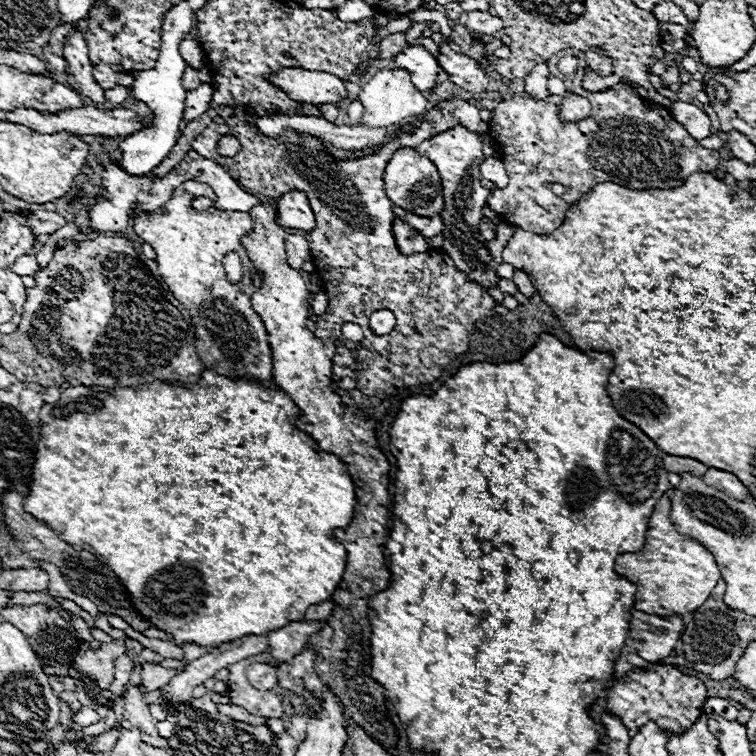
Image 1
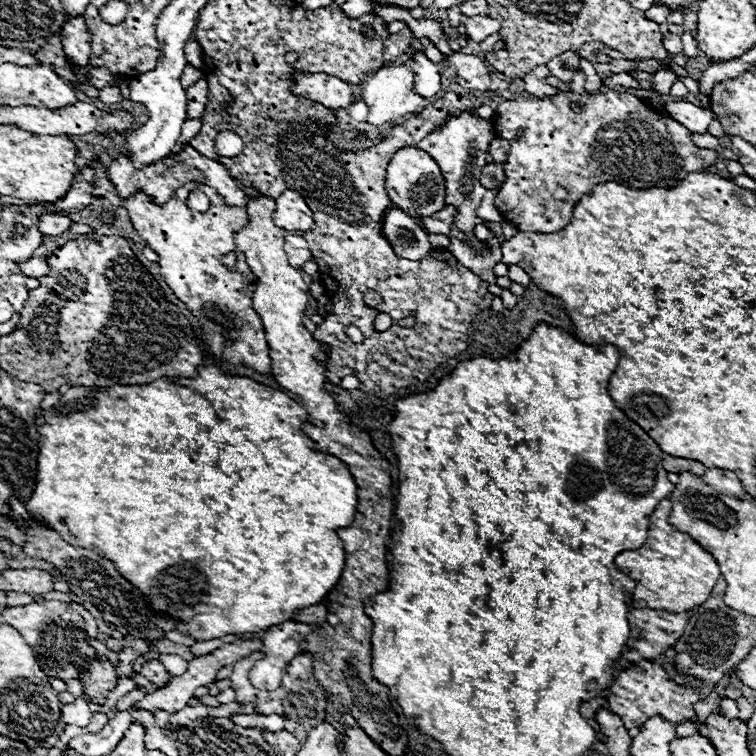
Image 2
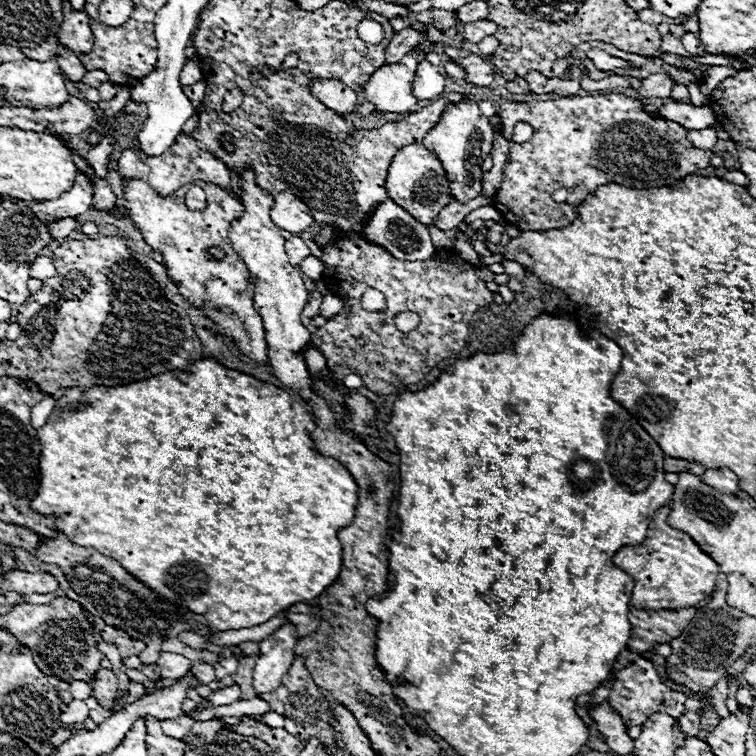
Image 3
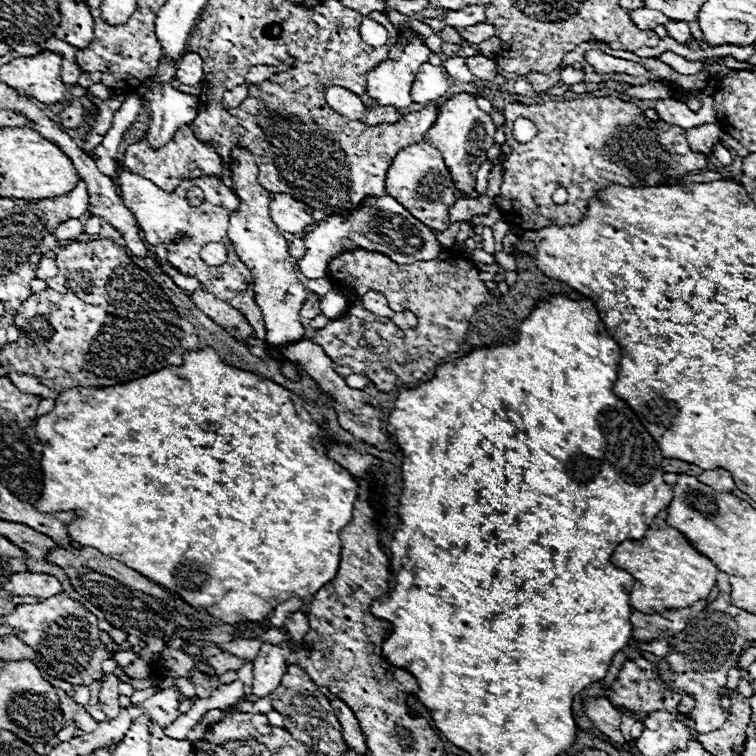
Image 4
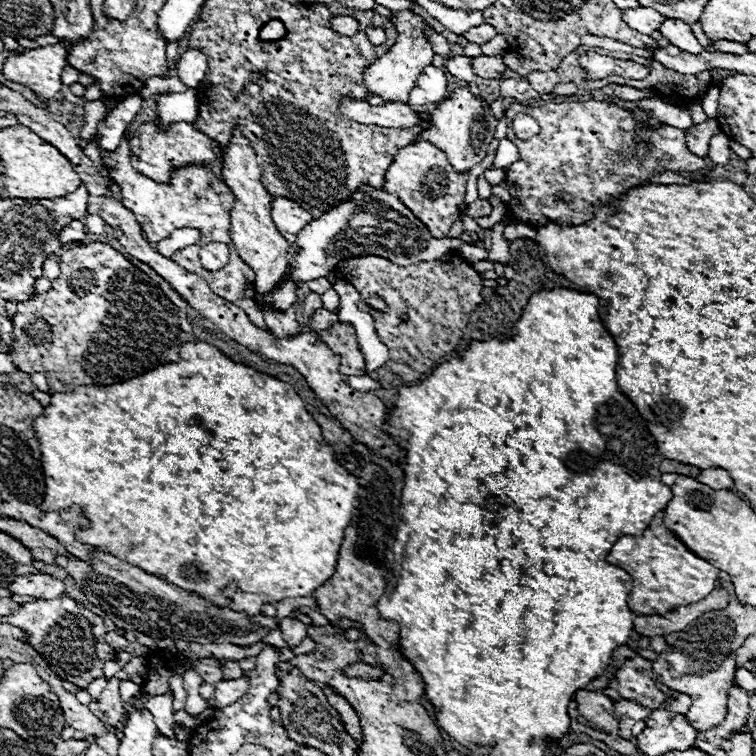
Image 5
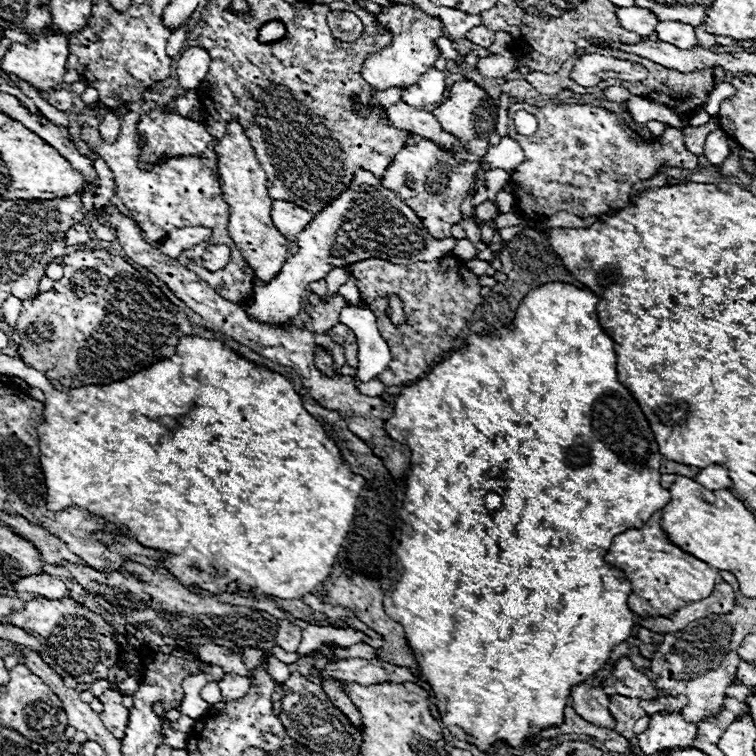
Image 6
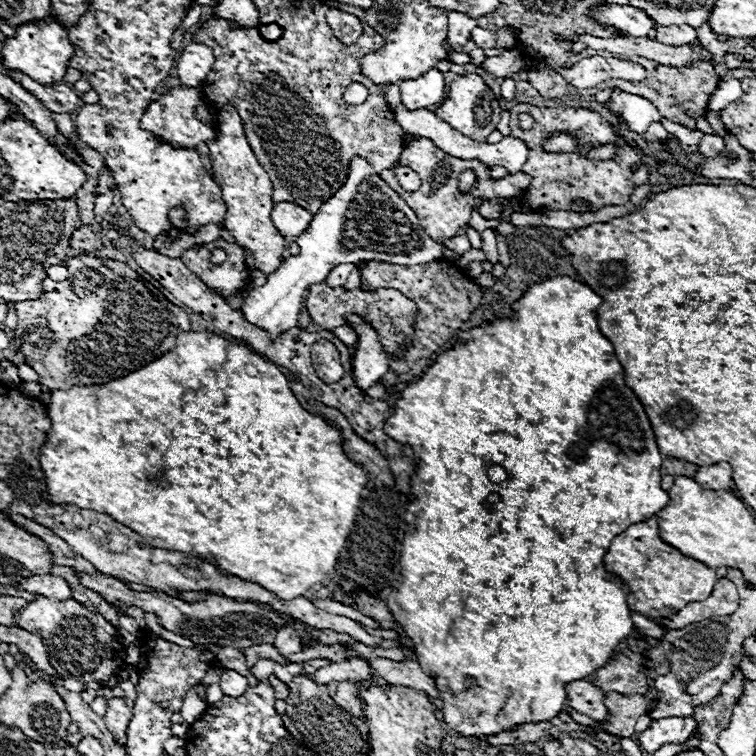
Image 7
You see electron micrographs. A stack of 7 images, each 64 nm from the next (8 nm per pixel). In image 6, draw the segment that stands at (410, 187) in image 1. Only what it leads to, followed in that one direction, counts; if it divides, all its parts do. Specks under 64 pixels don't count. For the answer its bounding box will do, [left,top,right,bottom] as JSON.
[382,140,478,240]

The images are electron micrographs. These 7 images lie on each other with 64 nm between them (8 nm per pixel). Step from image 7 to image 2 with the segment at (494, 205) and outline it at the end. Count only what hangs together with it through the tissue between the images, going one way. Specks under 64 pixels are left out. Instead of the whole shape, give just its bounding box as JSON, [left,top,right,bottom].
[416,206,456,234]

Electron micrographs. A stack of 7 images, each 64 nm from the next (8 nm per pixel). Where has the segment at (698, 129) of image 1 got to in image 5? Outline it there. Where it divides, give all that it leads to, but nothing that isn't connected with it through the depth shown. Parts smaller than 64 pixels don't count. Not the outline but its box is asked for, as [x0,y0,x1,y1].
[640,86,720,130]

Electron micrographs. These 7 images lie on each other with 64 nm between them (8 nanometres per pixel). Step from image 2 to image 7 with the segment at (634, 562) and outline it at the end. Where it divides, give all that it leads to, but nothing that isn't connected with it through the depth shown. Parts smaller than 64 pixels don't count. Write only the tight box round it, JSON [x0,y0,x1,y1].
[604,516,716,620]

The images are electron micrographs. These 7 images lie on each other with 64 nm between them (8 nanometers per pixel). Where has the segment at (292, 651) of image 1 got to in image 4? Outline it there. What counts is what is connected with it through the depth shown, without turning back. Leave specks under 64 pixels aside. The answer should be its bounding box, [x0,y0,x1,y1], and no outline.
[244,644,292,700]

